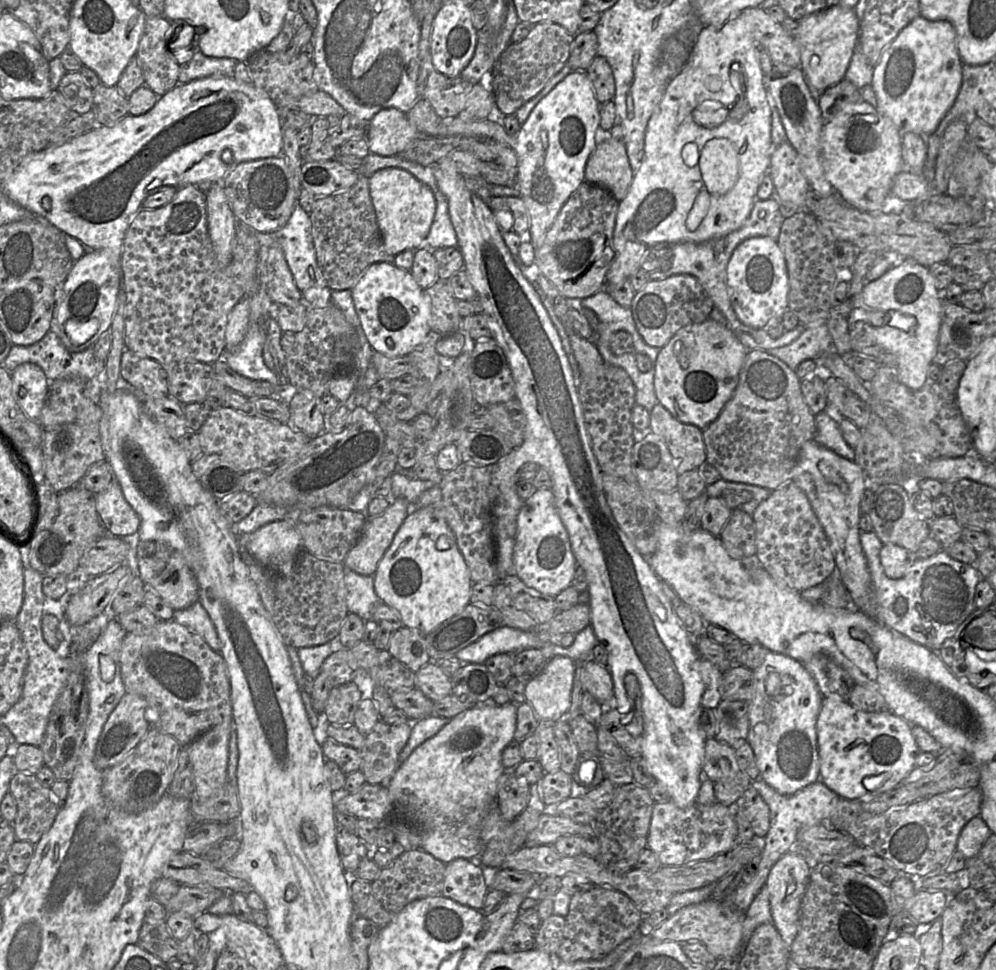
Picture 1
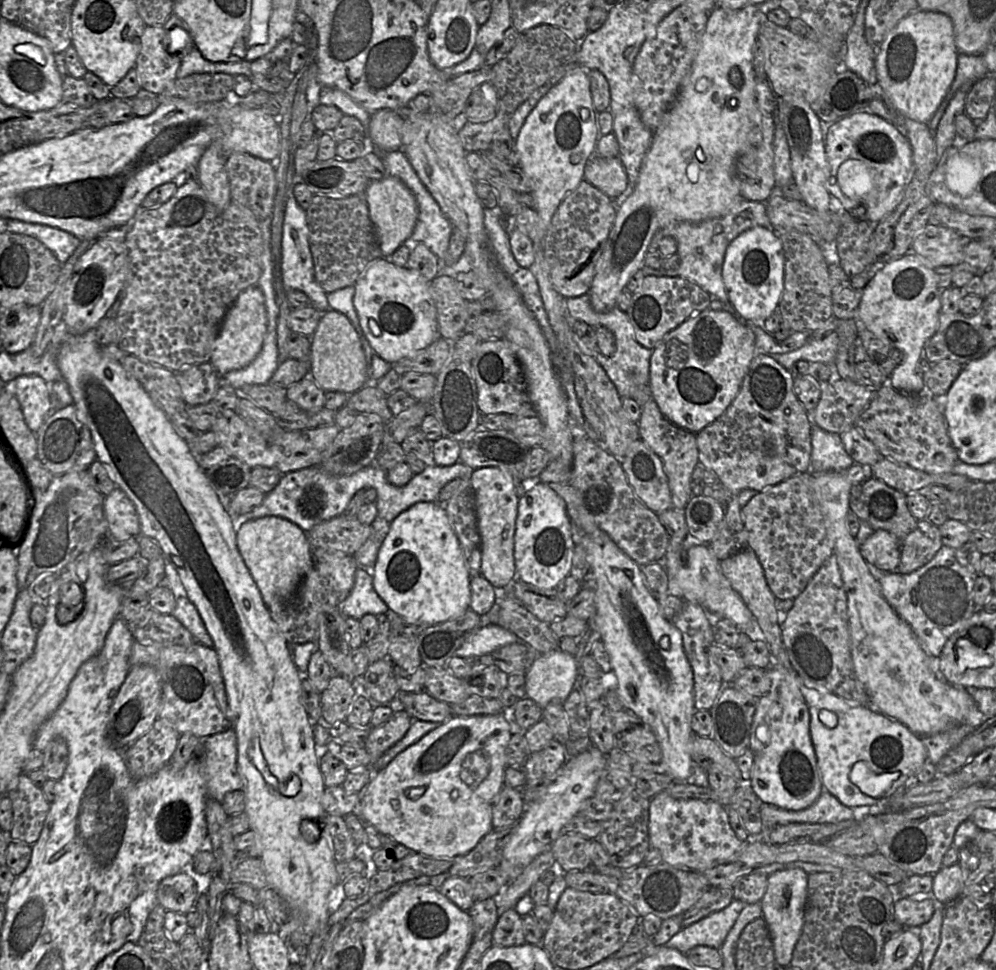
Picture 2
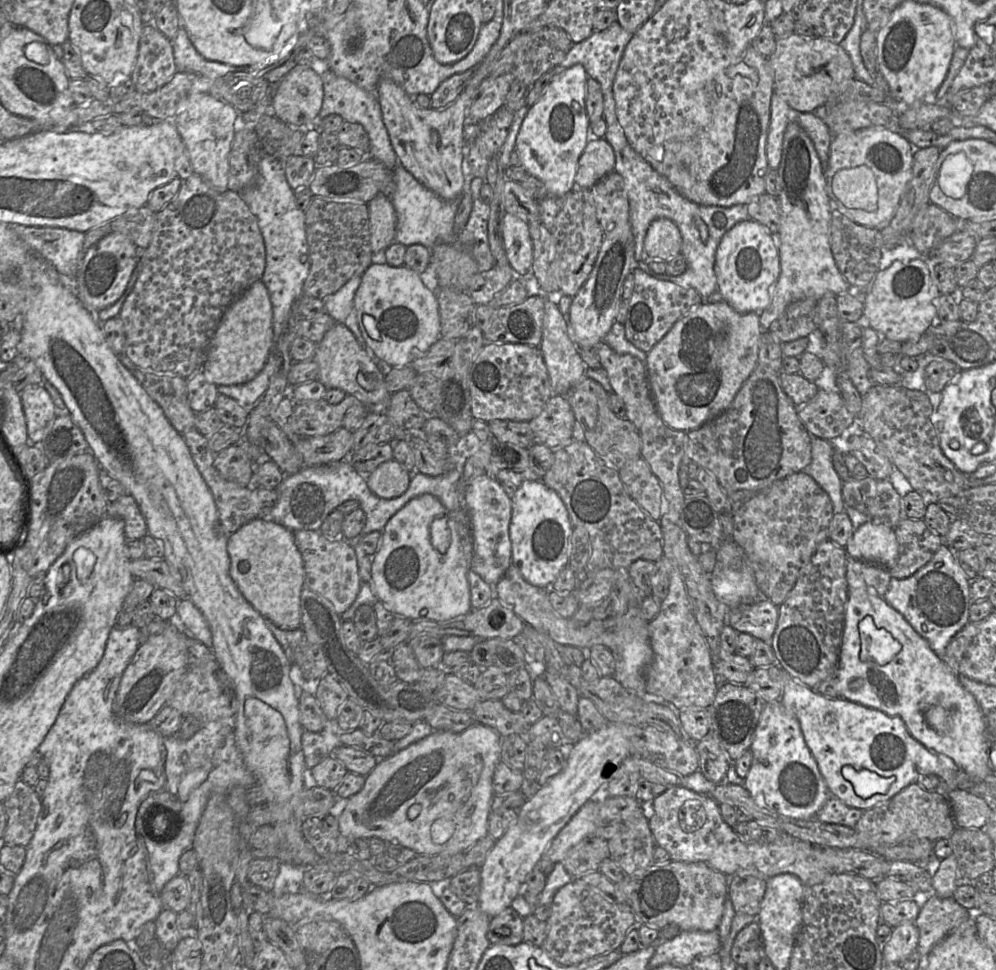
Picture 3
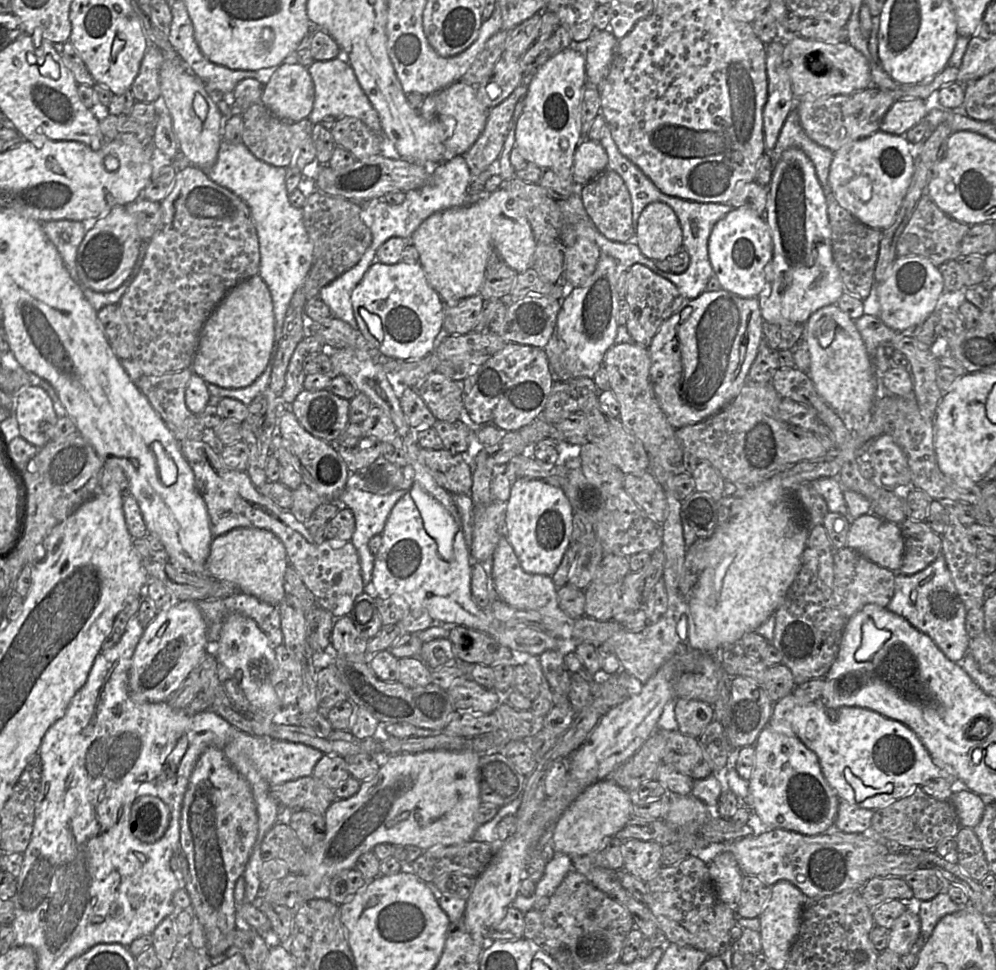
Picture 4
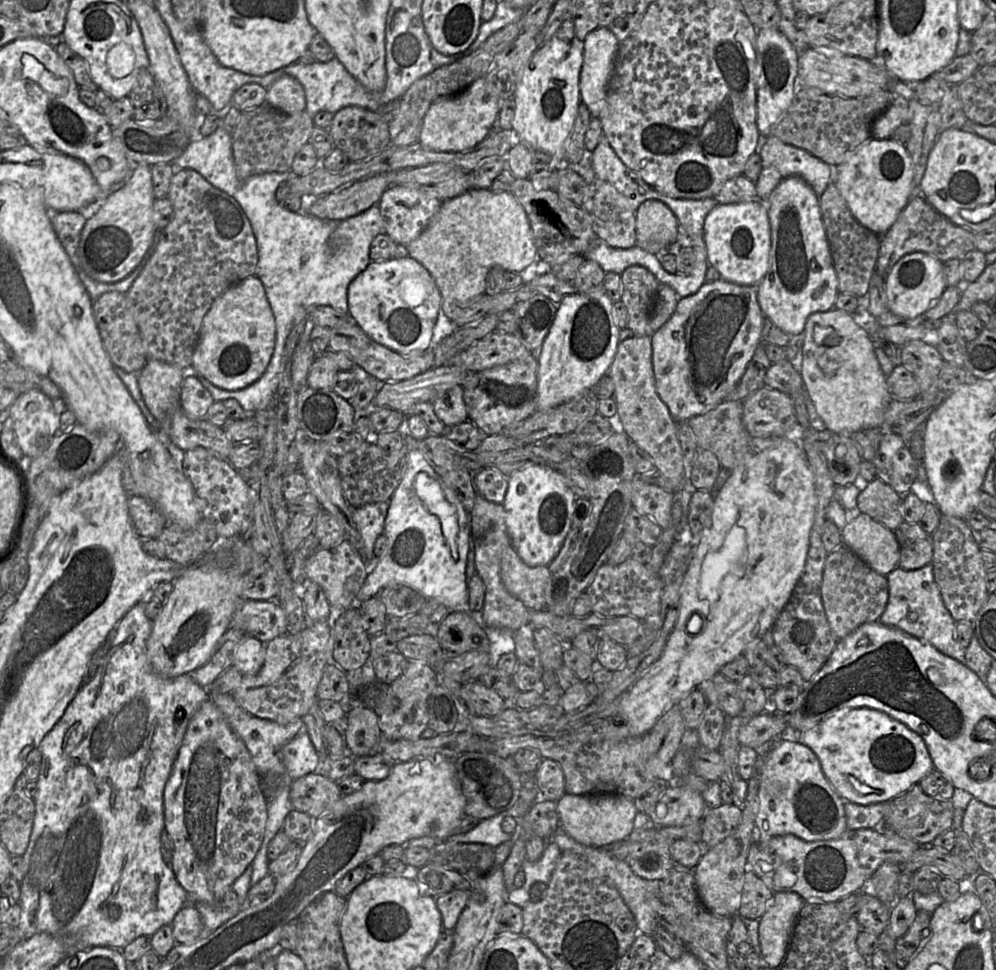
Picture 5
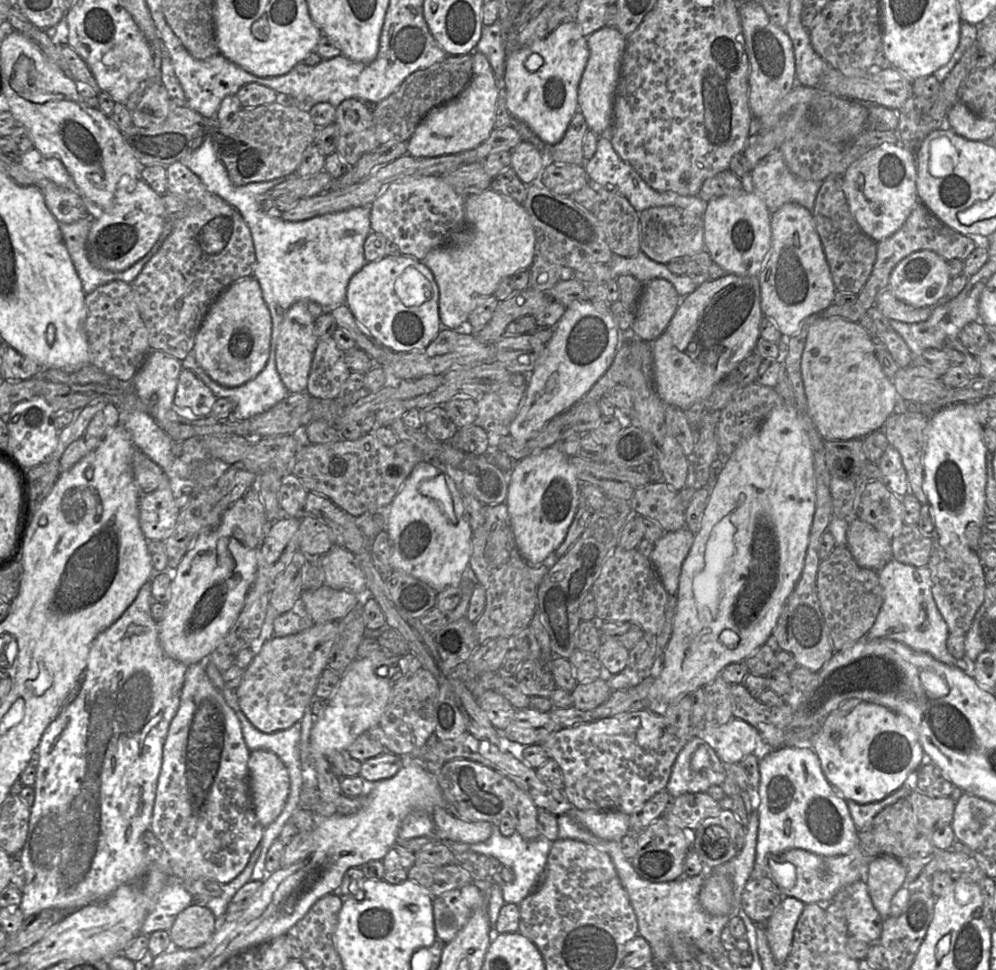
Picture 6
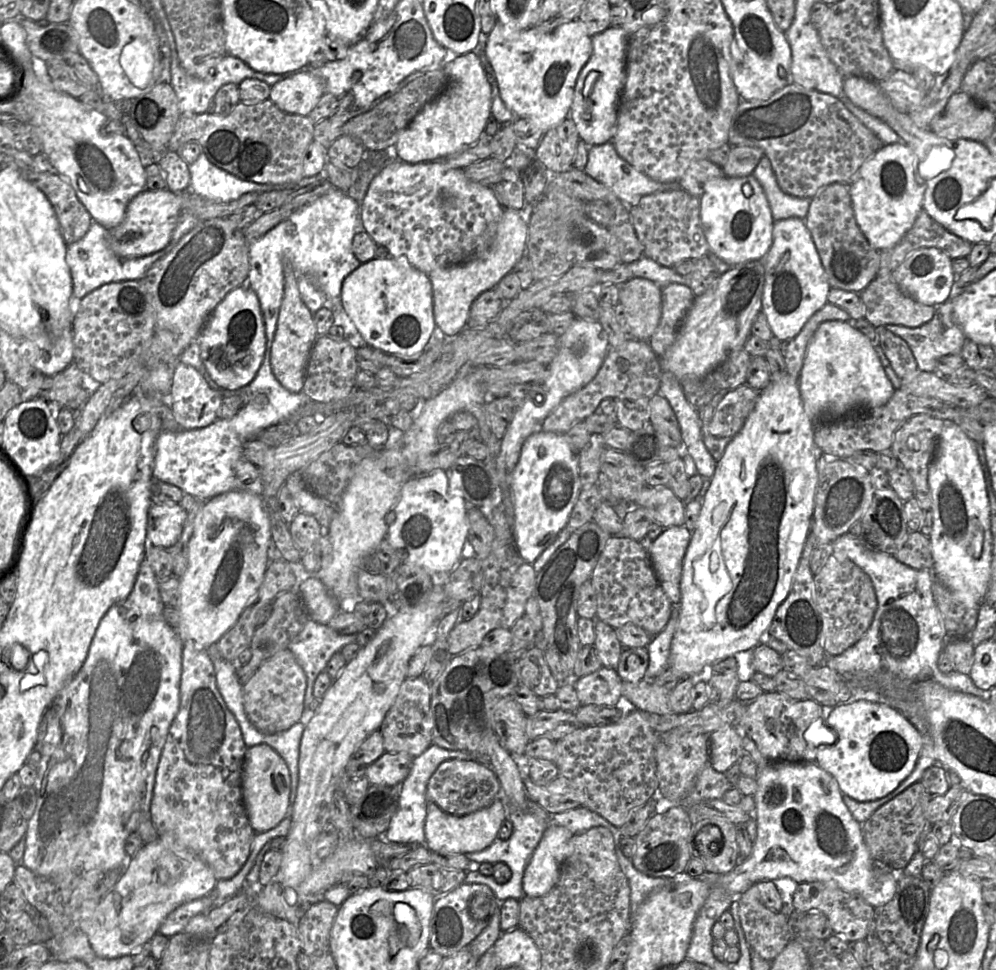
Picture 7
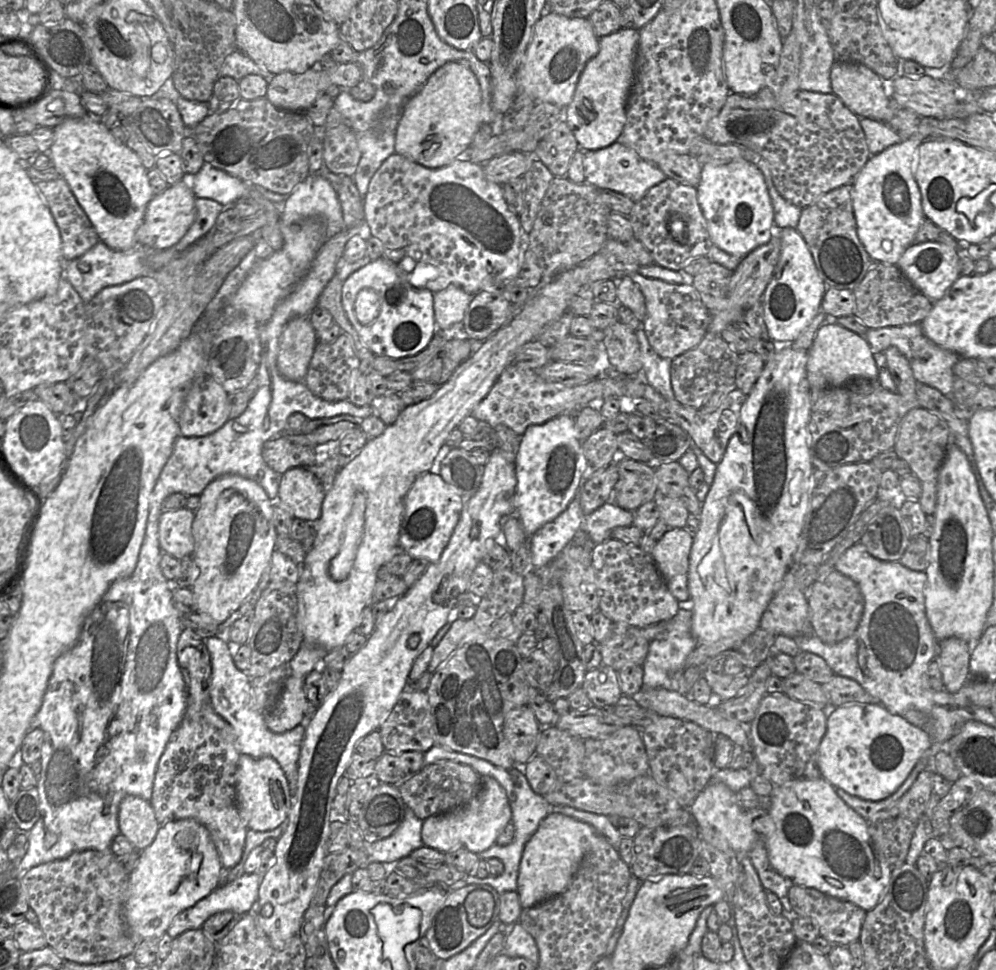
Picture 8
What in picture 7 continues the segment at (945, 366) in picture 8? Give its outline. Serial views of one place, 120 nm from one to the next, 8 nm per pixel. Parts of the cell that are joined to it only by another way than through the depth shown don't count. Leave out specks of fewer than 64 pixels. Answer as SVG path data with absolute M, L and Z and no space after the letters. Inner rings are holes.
M953 299L942 303L935 310L935 314L927 323L911 328L903 325L887 324L885 328L905 340L921 371L936 372L937 361L940 357L949 354L960 354L966 341L961 327L954 321Z

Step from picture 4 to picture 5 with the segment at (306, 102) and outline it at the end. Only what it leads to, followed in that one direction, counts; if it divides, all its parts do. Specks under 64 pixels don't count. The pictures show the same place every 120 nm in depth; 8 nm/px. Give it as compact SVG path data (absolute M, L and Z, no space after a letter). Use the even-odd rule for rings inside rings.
M284 75L267 89L266 104L286 114L302 112L306 108L304 88L296 78Z

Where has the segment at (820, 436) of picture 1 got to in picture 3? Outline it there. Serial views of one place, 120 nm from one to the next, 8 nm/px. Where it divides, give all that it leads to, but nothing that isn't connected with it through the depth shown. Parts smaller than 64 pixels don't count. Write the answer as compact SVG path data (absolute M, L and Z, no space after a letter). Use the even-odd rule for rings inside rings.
M812 436L812 461L803 471L829 495L834 514L840 514L845 512L846 505L842 495L843 482L833 466L834 451L832 442Z

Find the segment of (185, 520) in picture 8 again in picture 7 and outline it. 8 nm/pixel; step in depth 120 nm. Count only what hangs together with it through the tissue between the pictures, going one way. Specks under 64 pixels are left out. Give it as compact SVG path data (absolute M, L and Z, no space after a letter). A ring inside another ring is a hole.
M152 504L148 511L147 538L154 546L173 546L183 531L188 511L177 504Z

